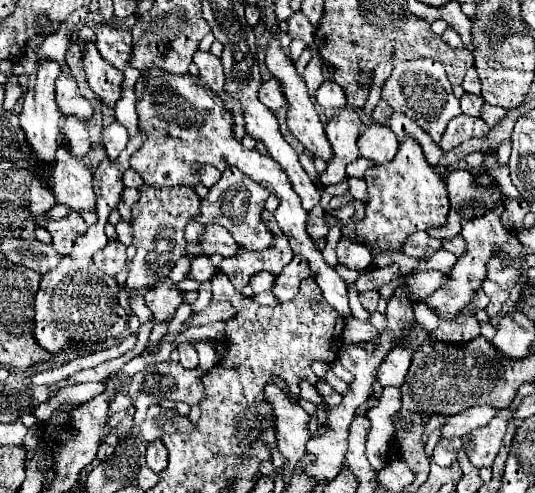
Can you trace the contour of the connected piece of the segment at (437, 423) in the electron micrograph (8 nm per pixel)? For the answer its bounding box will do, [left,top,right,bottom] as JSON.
[422,416,444,444]

